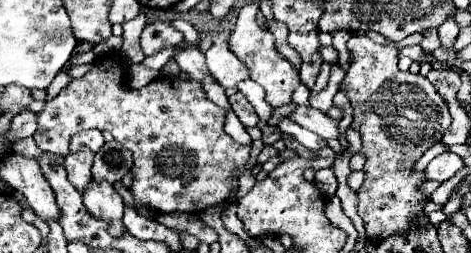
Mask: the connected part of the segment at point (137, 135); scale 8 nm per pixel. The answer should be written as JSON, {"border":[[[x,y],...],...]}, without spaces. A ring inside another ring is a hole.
{"border":[[[186,47],[176,55],[176,63],[180,63],[180,71],[186,71],[186,77],[160,77],[142,89],[132,89],[126,83],[126,67],[116,63],[120,61],[92,61],[84,77],[72,79],[56,99],[44,105],[44,109],[38,113],[38,129],[34,133],[36,145],[42,151],[66,155],[70,153],[68,145],[72,135],[80,133],[82,129],[110,131],[112,137],[134,155],[130,193],[142,207],[152,207],[160,213],[200,213],[212,205],[224,203],[230,191],[238,185],[238,173],[248,161],[250,147],[238,145],[230,135],[224,133],[226,109],[216,107],[206,97],[202,89],[202,77],[196,77],[196,67],[206,67],[204,53],[198,47]]]}

